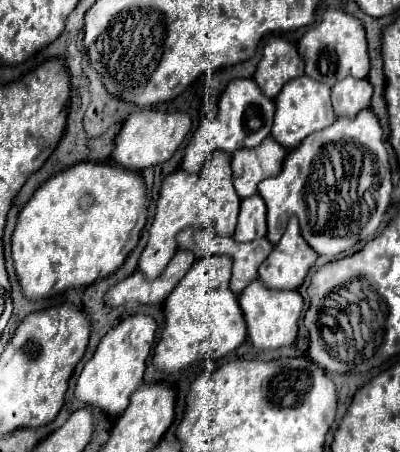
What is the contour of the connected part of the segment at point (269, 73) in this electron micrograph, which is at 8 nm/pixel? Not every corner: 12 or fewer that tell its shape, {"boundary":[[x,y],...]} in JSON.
{"boundary":[[271,37],[253,75],[275,95],[303,75],[303,59],[285,39]]}

